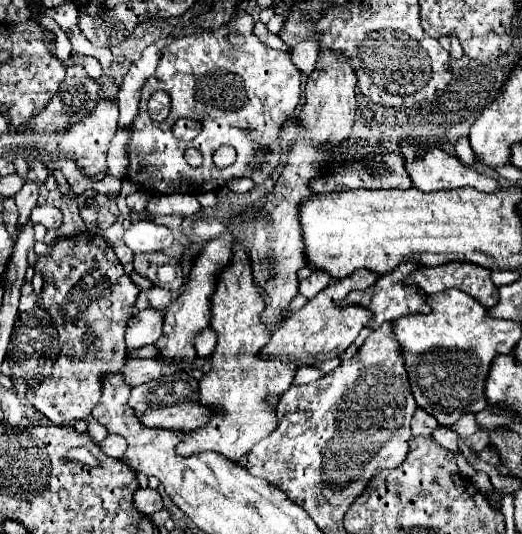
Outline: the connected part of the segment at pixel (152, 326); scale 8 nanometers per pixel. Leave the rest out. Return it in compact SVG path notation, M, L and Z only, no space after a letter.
M155 309L139 311L131 317L125 331L127 349L139 349L145 345L153 345L163 335L163 317Z

